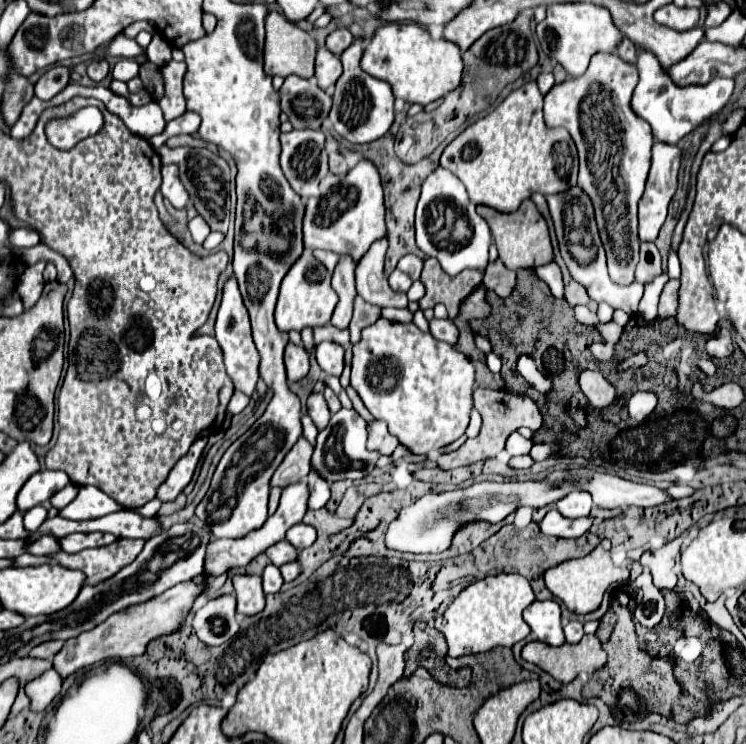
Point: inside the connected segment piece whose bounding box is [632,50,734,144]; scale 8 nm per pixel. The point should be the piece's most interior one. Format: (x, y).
(673, 111)

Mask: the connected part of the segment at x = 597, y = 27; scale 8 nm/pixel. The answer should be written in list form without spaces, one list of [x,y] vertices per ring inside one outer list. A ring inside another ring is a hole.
[[[586,2],[556,4],[556,10],[548,10],[546,20],[536,26],[536,34],[550,34],[550,32],[558,36],[556,44],[552,46],[552,56],[564,66],[564,70],[572,78],[582,76],[586,72],[590,58],[596,52],[616,54],[624,38],[622,32],[616,28],[616,24],[612,24],[612,16],[606,8],[600,8],[596,4],[586,4]]]

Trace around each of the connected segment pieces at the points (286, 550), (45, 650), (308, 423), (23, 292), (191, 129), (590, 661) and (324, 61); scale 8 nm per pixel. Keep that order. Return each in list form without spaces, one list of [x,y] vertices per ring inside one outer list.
[[[280,540],[280,542],[276,542],[274,546],[270,546],[268,550],[266,550],[266,554],[268,554],[268,558],[272,560],[272,564],[274,566],[282,566],[282,564],[286,564],[286,562],[294,562],[296,558],[298,558],[298,550],[292,546],[292,544],[288,544],[286,540]]]
[[[52,640],[52,642],[44,642],[44,644],[40,644],[38,648],[34,648],[32,652],[30,652],[30,656],[34,656],[34,658],[48,658],[48,660],[52,660],[52,656],[56,656],[56,652],[60,652],[60,648],[64,646],[64,642],[62,640]]]
[[[302,414],[302,426],[304,426],[304,436],[310,440],[310,444],[316,446],[316,436],[318,436],[318,428],[316,424],[312,424],[312,420],[308,420],[308,414]]]
[[[40,262],[40,264],[36,264],[34,268],[26,268],[24,274],[22,274],[20,280],[18,280],[16,292],[18,292],[18,296],[20,296],[20,300],[22,300],[22,304],[24,304],[26,310],[28,310],[28,308],[34,308],[36,300],[38,300],[40,294],[42,294],[42,288],[44,288],[44,266],[46,266],[46,264]]]
[[[184,112],[182,116],[170,120],[164,128],[162,134],[153,136],[149,139],[155,150],[158,150],[162,145],[166,143],[172,136],[178,136],[178,134],[196,134],[200,126],[200,116],[196,112]]]
[[[586,634],[578,644],[562,644],[552,648],[548,644],[528,642],[522,650],[522,658],[540,666],[558,682],[572,682],[580,672],[596,672],[606,664],[606,652],[594,634]]]
[[[320,48],[316,56],[316,80],[322,90],[328,90],[336,84],[342,72],[342,62],[336,54],[332,54],[328,48]]]

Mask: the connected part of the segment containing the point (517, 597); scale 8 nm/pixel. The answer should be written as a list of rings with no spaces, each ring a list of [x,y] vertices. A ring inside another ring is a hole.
[[[496,574],[478,580],[464,588],[450,608],[436,618],[436,628],[446,636],[448,654],[452,658],[464,654],[488,652],[496,646],[512,648],[516,642],[530,634],[528,624],[522,618],[526,606],[534,602],[534,592],[530,582],[520,574]]]

